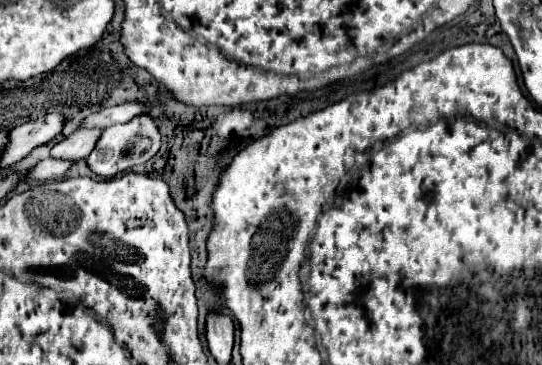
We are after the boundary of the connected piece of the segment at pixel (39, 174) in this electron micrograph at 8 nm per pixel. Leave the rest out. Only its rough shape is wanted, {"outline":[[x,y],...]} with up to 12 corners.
{"outline":[[45,159],[31,169],[37,181],[61,179],[73,161]]}

